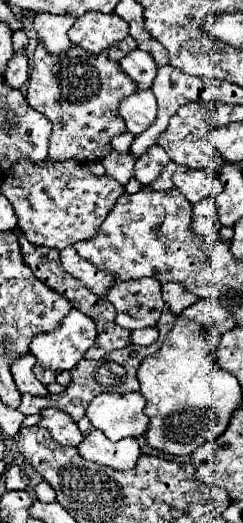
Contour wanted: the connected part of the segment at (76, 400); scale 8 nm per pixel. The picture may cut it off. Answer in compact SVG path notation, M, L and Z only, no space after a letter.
M163 309L161 313L161 319L157 323L157 329L159 329L159 339L149 345L149 347L137 347L137 345L129 345L129 347L123 347L123 349L117 349L109 355L105 355L103 359L99 361L89 361L89 359L81 359L73 369L71 369L71 383L69 387L59 393L59 395L49 395L49 397L33 397L33 395L23 395L21 397L21 405L19 405L19 411L23 415L33 415L33 413L39 413L41 409L45 407L55 407L59 411L65 411L73 417L73 421L79 421L83 415L85 415L85 409L87 405L91 403L91 399L99 393L117 393L117 395L123 395L123 393L131 393L131 391L139 391L139 381L137 381L137 369L141 365L141 361L151 355L153 351L157 351L163 343L163 339L167 337L167 333L171 331L175 323L175 315L169 311L169 309Z

